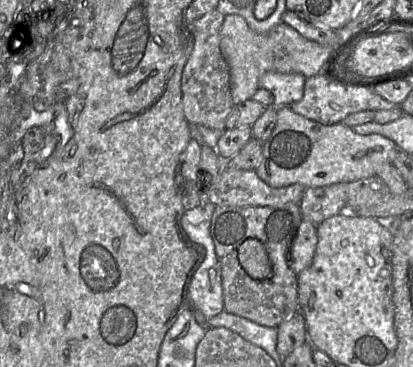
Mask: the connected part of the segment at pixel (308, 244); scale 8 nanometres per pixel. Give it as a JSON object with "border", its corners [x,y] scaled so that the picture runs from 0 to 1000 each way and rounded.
{"border":[[[731,599],[709,662],[707,698],[705,673],[692,692],[692,703],[697,708],[702,703],[705,733],[719,749],[753,722],[768,662],[768,616],[743,599]]]}

